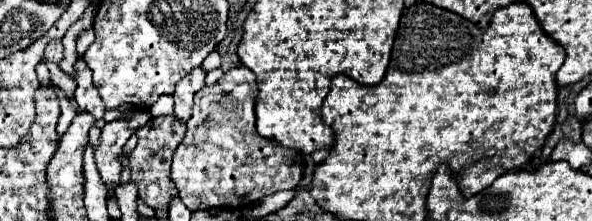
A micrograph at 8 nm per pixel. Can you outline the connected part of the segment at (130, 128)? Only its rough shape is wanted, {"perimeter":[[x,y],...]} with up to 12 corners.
{"perimeter":[[149,111],[103,127],[95,161],[105,185],[119,185],[119,155]]}

